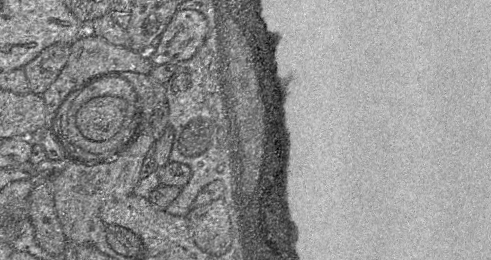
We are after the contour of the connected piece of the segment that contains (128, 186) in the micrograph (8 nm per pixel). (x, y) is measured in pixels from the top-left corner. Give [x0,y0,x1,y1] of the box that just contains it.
[53,120,156,244]

